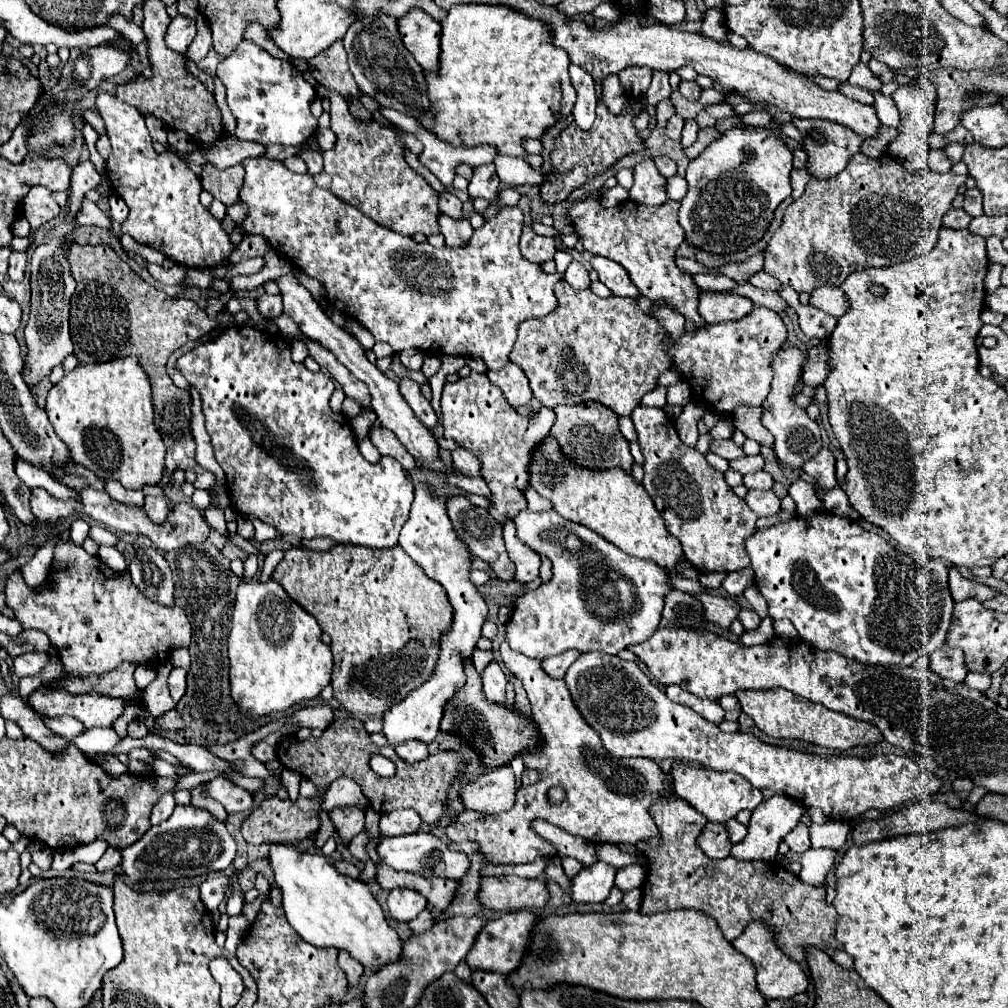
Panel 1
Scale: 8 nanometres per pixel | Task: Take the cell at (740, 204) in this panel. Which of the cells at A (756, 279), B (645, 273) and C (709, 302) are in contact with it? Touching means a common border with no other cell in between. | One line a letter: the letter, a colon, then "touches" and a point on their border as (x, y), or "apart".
A: apart
B: touches (680, 223)
C: apart

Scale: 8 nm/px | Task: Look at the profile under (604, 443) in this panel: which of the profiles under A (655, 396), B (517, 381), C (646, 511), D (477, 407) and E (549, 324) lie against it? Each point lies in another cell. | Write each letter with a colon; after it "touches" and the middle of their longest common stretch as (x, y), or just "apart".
A: apart
B: apart
C: touches (581, 465)
D: touches (553, 421)
E: touches (589, 401)

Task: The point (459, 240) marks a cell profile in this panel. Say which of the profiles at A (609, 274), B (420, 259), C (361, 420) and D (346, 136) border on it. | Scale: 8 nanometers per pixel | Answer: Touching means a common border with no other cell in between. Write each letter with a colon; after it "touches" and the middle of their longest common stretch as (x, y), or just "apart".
A: apart
B: touches (461, 246)
C: apart
D: touches (438, 222)

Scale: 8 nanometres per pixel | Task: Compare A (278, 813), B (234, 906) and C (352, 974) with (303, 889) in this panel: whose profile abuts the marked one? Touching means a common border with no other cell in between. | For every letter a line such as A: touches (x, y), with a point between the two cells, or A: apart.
A: touches (282, 842)
B: apart
C: touches (352, 956)

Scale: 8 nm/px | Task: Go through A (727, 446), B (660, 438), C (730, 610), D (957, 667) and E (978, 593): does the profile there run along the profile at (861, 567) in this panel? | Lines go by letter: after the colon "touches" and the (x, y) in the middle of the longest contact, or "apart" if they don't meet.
A: apart
B: touches (745, 548)
C: apart
D: touches (938, 649)
E: touches (951, 594)

